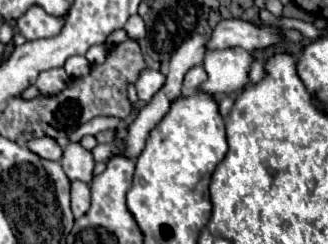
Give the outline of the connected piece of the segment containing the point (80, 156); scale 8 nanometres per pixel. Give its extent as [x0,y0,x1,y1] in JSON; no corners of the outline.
[61,142,95,184]

